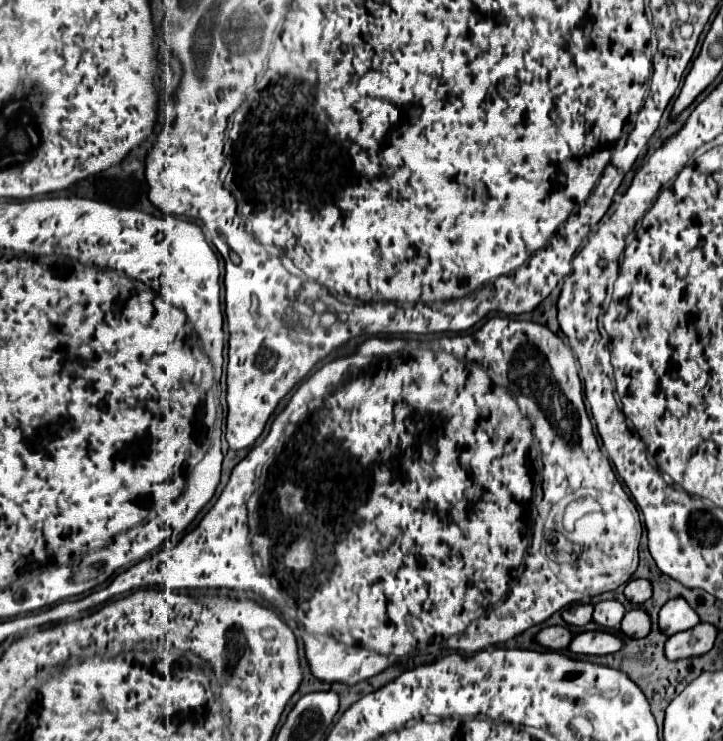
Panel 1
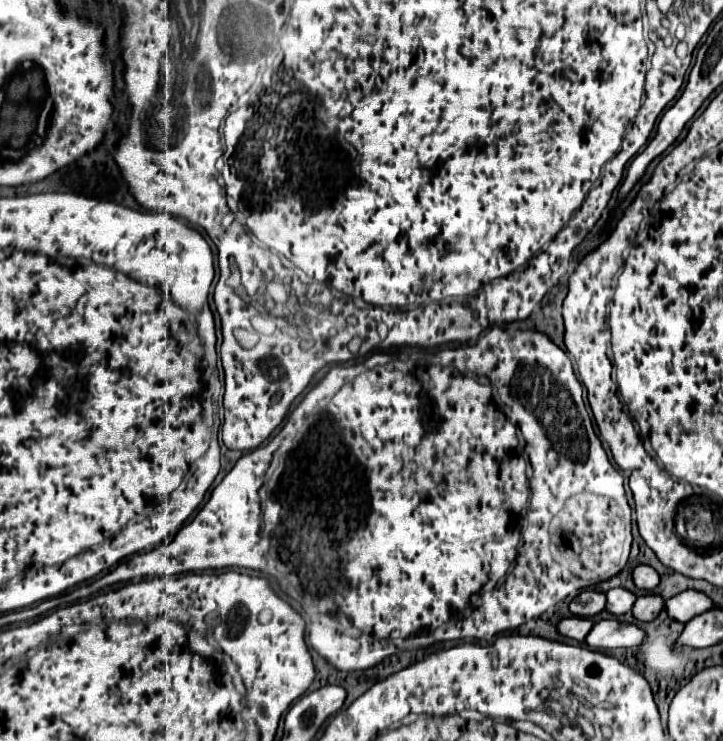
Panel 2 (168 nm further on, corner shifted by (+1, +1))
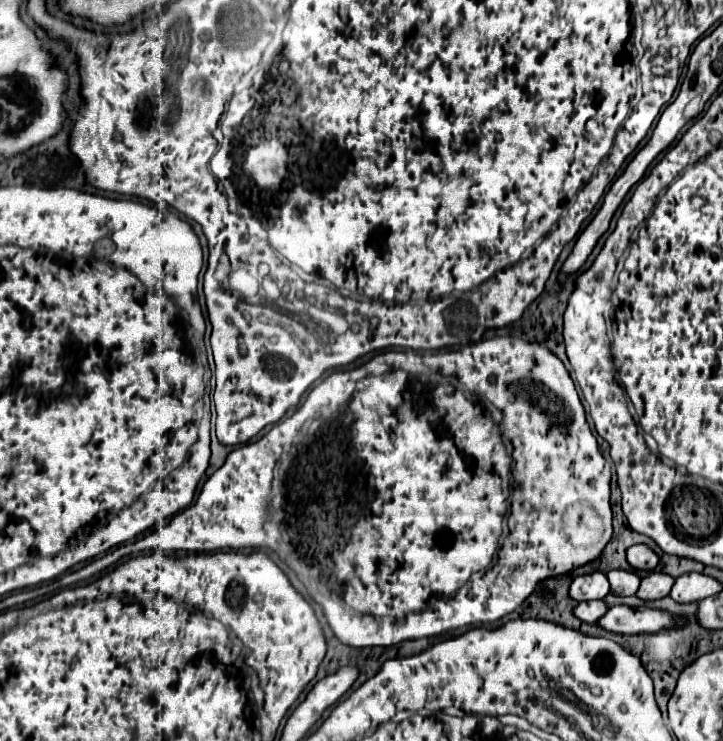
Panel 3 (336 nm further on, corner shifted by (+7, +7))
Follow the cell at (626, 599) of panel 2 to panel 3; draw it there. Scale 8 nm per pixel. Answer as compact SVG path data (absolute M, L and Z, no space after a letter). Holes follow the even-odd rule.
M614 569L614 571L608 571L608 579L610 579L612 593L616 595L634 595L640 585L640 575L636 571Z

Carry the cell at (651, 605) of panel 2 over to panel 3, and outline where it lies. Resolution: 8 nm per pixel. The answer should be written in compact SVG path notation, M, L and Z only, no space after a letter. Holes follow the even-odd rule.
M650 571L642 583L640 583L640 589L638 589L638 597L644 599L644 601L654 601L654 599L662 599L670 593L672 585L674 585L674 577L668 575L668 573L662 573L662 571Z

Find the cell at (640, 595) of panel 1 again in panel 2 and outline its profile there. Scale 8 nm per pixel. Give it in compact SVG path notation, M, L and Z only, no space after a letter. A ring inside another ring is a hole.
M638 565L634 569L634 573L632 573L632 579L634 579L634 585L638 589L646 589L646 591L654 589L658 585L658 581L660 581L658 573L652 567L648 567L648 565Z

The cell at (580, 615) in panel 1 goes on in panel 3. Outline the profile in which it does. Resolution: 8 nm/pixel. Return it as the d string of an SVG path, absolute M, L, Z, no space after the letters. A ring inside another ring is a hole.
M602 571L578 575L570 585L570 597L576 601L604 599L608 593L610 593L610 583Z

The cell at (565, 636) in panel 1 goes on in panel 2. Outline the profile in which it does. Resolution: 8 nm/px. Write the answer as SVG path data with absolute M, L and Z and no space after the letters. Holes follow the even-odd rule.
M570 617L570 619L562 619L558 623L558 633L568 637L568 639L574 639L574 641L584 641L586 633L592 629L592 621L588 619L580 619L580 617Z

